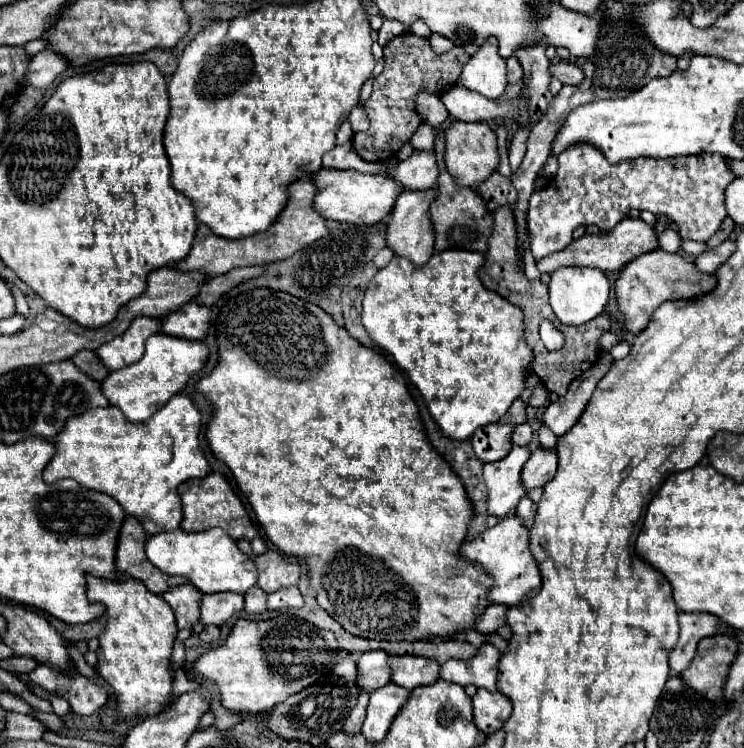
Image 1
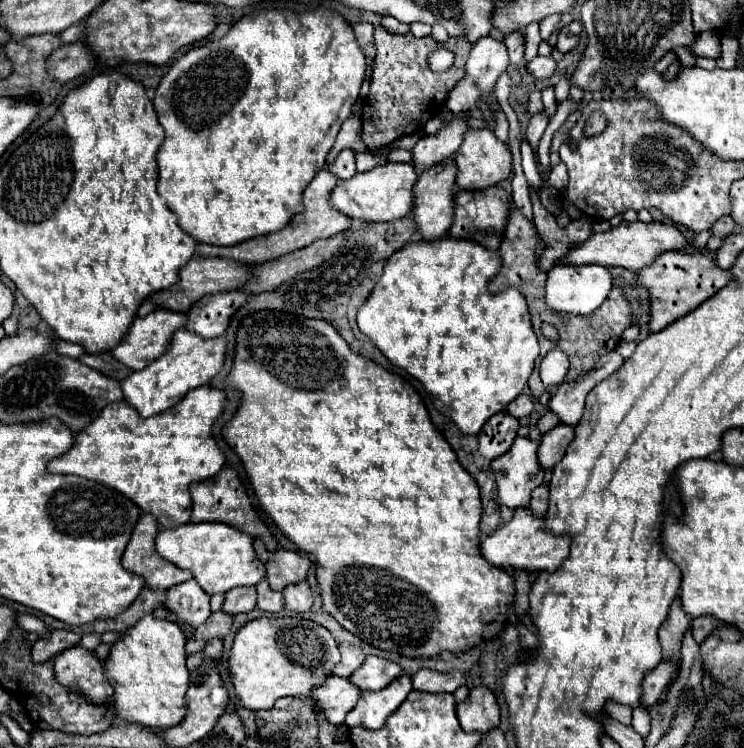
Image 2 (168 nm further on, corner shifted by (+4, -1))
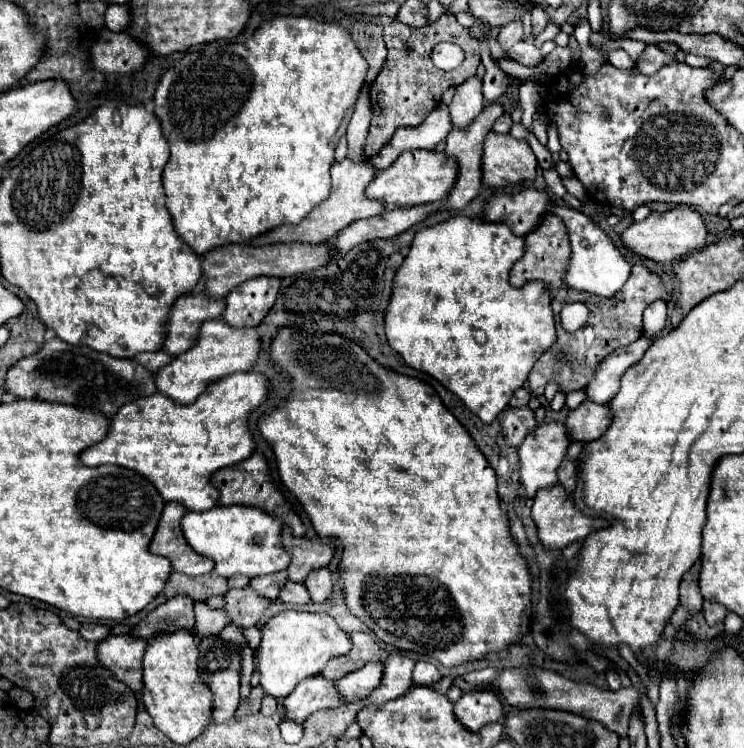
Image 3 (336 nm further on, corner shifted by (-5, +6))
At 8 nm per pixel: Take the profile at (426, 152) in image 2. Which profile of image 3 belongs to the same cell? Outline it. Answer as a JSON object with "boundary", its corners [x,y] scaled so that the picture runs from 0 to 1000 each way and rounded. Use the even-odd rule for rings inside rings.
{"boundary":[[[633,102],[622,112],[612,118],[612,128],[606,136],[606,163],[609,171],[625,171],[638,160],[638,155],[649,147],[649,128],[647,128],[647,104]]]}

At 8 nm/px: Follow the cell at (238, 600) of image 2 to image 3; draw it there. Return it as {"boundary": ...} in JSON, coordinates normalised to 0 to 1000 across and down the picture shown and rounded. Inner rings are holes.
{"boundary":[[[378,762],[372,767],[359,767],[359,770],[345,770],[337,775],[337,783],[343,783],[343,791],[359,797],[362,802],[372,802],[378,786],[386,781],[386,762]]]}

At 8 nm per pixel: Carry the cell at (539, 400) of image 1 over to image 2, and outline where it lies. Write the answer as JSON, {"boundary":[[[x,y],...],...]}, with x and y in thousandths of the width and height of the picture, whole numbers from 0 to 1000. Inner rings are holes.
{"boundary":[[[694,531],[688,539],[685,539],[685,544],[683,544],[683,552],[685,555],[691,555],[691,557],[707,557],[707,555],[712,555],[715,552],[715,547],[718,547],[718,539],[715,539],[715,533],[712,531]]]}

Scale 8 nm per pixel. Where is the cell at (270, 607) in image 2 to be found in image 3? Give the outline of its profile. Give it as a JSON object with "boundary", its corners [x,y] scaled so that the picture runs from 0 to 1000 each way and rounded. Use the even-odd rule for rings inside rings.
{"boundary":[[[388,778],[380,786],[380,791],[375,794],[375,802],[378,805],[394,805],[394,807],[413,807],[413,805],[418,805],[418,797],[415,797],[407,778]]]}

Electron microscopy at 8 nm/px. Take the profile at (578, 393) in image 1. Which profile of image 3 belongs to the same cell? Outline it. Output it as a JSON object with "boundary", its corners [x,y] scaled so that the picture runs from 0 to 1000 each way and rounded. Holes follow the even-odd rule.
{"boundary":[[[862,449],[851,460],[819,473],[805,487],[805,495],[802,495],[800,505],[794,508],[794,513],[789,513],[789,519],[786,519],[789,532],[800,535],[802,540],[816,540],[832,524],[832,508],[835,508],[837,497],[843,497],[851,487],[856,487],[864,479],[864,473],[875,463],[875,457],[878,457],[875,452]]]}

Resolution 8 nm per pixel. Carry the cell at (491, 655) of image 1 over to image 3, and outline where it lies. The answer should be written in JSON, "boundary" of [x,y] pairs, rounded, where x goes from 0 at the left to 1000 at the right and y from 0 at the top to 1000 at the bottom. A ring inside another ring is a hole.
{"boundary":[[[560,885],[558,896],[555,896],[555,909],[558,909],[558,914],[577,917],[577,914],[593,909],[593,901],[579,885]]]}

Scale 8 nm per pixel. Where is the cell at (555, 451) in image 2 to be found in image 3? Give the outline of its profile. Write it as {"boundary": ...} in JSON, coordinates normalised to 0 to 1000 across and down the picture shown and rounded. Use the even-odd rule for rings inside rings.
{"boundary":[[[786,535],[778,545],[767,548],[762,556],[762,575],[767,578],[770,591],[792,591],[802,588],[821,567],[821,545],[819,540],[800,540]]]}

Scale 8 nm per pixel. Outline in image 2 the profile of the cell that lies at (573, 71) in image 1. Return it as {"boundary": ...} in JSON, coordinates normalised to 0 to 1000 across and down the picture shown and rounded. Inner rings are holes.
{"boundary":[[[723,74],[723,76],[718,76],[718,82],[712,82],[712,87],[707,87],[707,92],[720,106],[739,106],[747,98],[750,84],[747,84],[747,79],[742,74],[737,74],[737,76]]]}

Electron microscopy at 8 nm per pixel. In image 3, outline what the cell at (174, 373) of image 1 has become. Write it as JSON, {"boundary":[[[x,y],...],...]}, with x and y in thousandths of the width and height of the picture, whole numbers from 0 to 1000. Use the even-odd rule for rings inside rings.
{"boundary":[[[300,422],[278,428],[270,436],[270,449],[265,460],[211,497],[211,519],[241,540],[257,540],[284,511],[292,511],[313,497],[337,495],[345,484],[348,468],[351,449],[345,439],[313,439],[300,428]]]}

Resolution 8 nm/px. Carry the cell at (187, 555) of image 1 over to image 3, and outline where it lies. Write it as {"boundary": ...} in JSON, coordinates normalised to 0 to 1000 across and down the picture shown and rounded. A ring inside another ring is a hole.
{"boundary":[[[289,676],[276,684],[251,684],[243,695],[249,722],[265,741],[289,751],[289,765],[297,770],[353,770],[383,762],[391,751],[391,741],[378,725],[380,698],[362,690],[343,676]]]}

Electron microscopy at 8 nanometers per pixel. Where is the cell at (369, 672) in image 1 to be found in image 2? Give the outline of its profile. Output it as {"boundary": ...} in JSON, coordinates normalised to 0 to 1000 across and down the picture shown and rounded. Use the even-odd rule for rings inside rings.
{"boundary":[[[444,902],[444,908],[438,908],[438,913],[433,913],[433,918],[427,918],[417,932],[435,948],[444,967],[457,969],[481,940],[484,926],[487,924],[470,913],[468,905]]]}

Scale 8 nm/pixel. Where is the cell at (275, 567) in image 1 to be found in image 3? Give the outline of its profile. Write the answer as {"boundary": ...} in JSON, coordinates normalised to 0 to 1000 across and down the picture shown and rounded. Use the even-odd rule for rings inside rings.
{"boundary":[[[383,714],[380,722],[383,722],[386,735],[394,743],[386,759],[388,775],[394,778],[407,778],[418,762],[440,757],[450,743],[450,730],[445,727],[421,725],[415,719],[397,719],[391,714]]]}

